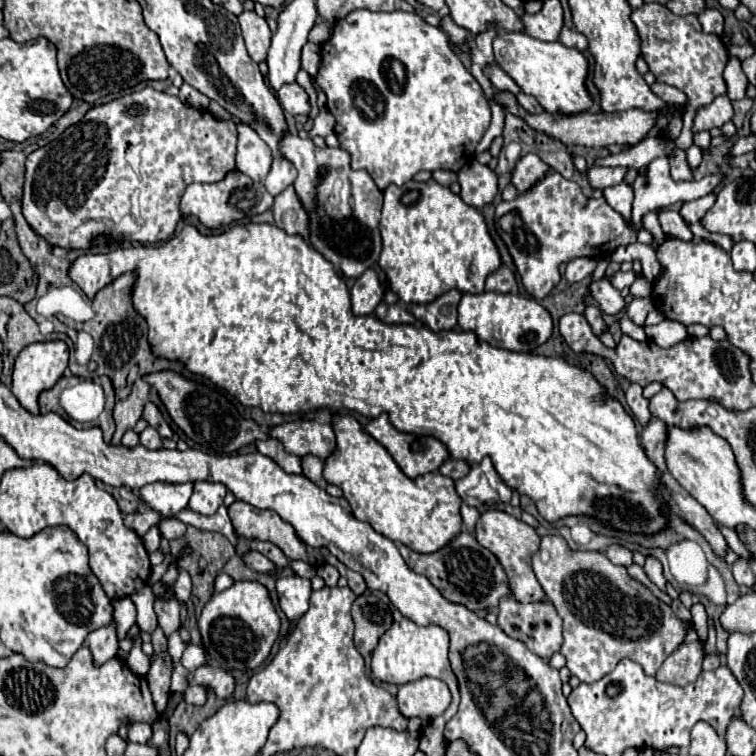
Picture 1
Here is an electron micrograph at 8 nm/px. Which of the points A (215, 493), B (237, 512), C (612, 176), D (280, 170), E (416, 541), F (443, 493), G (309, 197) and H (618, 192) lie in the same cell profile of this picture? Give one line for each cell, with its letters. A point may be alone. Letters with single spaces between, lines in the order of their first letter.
A
B
C
D
E F
G
H

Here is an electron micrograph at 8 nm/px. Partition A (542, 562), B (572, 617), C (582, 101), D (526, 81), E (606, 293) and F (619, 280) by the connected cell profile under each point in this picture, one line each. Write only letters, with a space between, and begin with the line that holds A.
A B
C D
E
F

